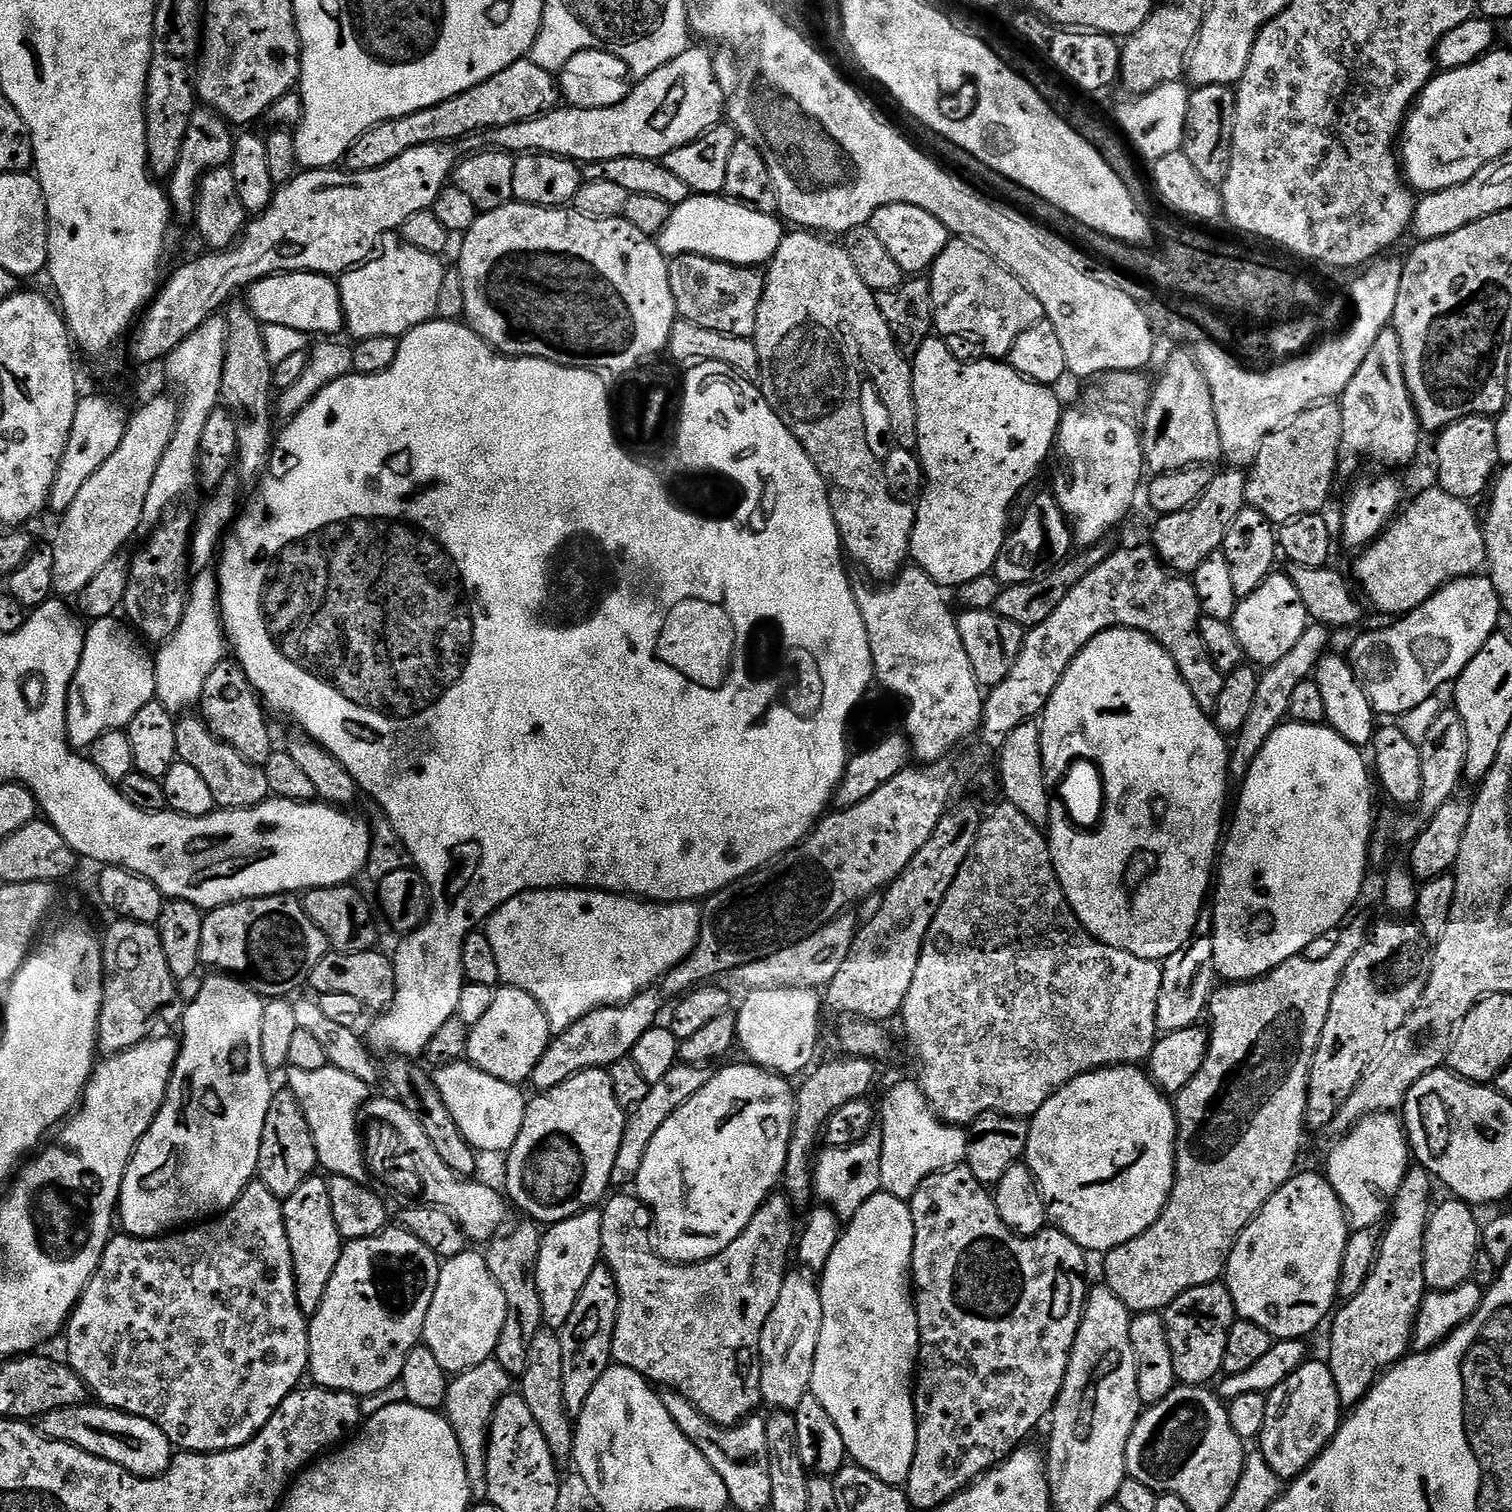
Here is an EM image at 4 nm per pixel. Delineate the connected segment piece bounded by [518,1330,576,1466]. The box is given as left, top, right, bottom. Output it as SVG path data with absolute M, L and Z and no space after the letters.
M542 1330L534 1338L534 1346L530 1350L530 1362L524 1375L518 1380L518 1392L523 1396L526 1406L530 1406L530 1414L534 1414L534 1422L538 1422L538 1430L542 1430L546 1446L550 1446L550 1454L556 1459L557 1465L571 1465L576 1430L573 1417L568 1414L564 1397L562 1342L555 1331Z

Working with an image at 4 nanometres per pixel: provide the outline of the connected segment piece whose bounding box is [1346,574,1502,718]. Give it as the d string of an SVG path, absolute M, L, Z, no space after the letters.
M1487 575L1462 576L1443 584L1426 602L1422 602L1413 612L1403 613L1391 621L1389 628L1376 628L1373 632L1364 632L1346 652L1358 682L1370 698L1373 712L1384 718L1399 718L1409 712L1418 702L1437 695L1443 684L1451 685L1466 670L1470 658L1482 650L1482 646L1497 635L1502 617L1500 599Z

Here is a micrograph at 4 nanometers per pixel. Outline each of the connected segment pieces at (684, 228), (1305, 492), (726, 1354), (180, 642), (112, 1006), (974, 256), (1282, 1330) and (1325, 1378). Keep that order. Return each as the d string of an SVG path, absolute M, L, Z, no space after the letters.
M692 194L686 202L673 207L666 226L660 231L658 243L661 252L669 258L698 254L727 264L764 266L778 250L784 235L785 225L776 216L762 214L759 208L741 204L720 194Z
M1321 402L1308 408L1298 418L1290 420L1286 426L1274 430L1262 442L1247 473L1246 504L1258 510L1273 525L1279 526L1299 516L1314 516L1323 513L1332 492L1332 483L1338 480L1340 462L1340 439L1342 438L1342 410L1339 403Z
M628 1194L616 1195L620 1196L609 1195L602 1208L602 1246L600 1247L603 1263L616 1276L616 1285L620 1295L618 1318L616 1319L614 1338L612 1339L613 1361L642 1374L653 1385L663 1386L669 1392L682 1394L682 1398L689 1400L705 1418L716 1424L731 1426L748 1419L759 1409L756 1407L761 1407L762 1404L760 1395L760 1339L762 1338L762 1330L766 1318L770 1318L770 1310L774 1310L774 1302L778 1302L778 1294L782 1294L782 1282L790 1271L788 1255L791 1252L793 1255L794 1252L794 1237L798 1232L798 1224L796 1228L795 1214L797 1215L797 1213L794 1211L792 1201L784 1194L769 1196L767 1202L758 1210L758 1214L754 1214L750 1226L746 1226L746 1230L742 1234L738 1234L738 1238L734 1238L734 1242L730 1242L730 1246L726 1246L726 1250L722 1250L711 1260L701 1260L698 1264L678 1264L665 1260L654 1247L654 1236L650 1231L650 1209L648 1205L632 1194L629 1194L629 1196L624 1196Z
M220 496L217 500L212 500L204 508L205 516L195 521L194 531L191 538L191 555L190 568L195 573L194 579L191 581L188 590L188 600L185 602L185 610L182 614L181 624L174 633L165 642L159 645L155 653L156 661L156 699L162 706L166 706L166 710L173 714L184 714L189 711L191 706L199 705L200 695L206 686L206 678L210 678L210 670L214 670L214 666L221 664L226 659L226 633L224 625L220 618L220 581L217 573L200 572L208 563L213 563L214 557L217 555L218 549L222 544L222 537L225 535L226 529L233 523L234 517L238 512L238 504L231 500L228 496Z
M113 919L108 933L103 933L102 947L104 949L104 997L102 1010L98 1018L98 1034L96 1043L99 1051L105 1057L116 1056L120 1052L138 1046L144 1040L154 1036L167 1036L173 1031L172 1027L181 1023L186 1007L185 997L180 997L181 985L176 976L170 974L170 965L166 963L166 950L162 950L162 938L159 927L155 924Z
M967 238L949 239L942 254L938 254L938 258L932 264L928 285L934 306L932 323L935 331L944 338L960 336L963 332L968 336L977 336L981 346L984 347L983 355L988 358L1007 357L1014 338L1018 338L1022 330L1030 330L1030 326L1045 319L1042 302L1034 298L1028 287L1011 270L999 264L989 252L985 252L979 244L974 244Z
M1303 1171L1293 1175L1291 1180L1287 1180L1287 1182L1273 1194L1270 1198L1270 1202L1266 1202L1266 1206L1262 1206L1260 1213L1242 1230L1242 1234L1236 1239L1236 1245L1230 1254L1228 1264L1224 1267L1224 1275L1222 1277L1223 1283L1227 1284L1230 1290L1230 1298L1234 1298L1237 1317L1262 1326L1262 1330L1266 1330L1276 1340L1304 1340L1308 1338L1308 1335L1310 1335L1324 1319L1324 1323L1329 1319L1330 1313L1333 1311L1334 1305L1338 1300L1338 1278L1342 1270L1342 1254L1346 1254L1346 1246L1348 1245L1348 1237L1350 1235L1348 1216L1344 1213L1344 1207L1338 1198L1338 1194L1334 1194L1334 1190L1330 1186L1327 1175L1320 1173L1319 1176L1316 1172L1302 1172Z
M1309 1358L1304 1361L1282 1386L1274 1386L1274 1390L1267 1393L1266 1426L1262 1426L1262 1434L1258 1438L1258 1452L1264 1456L1266 1462L1274 1470L1281 1482L1291 1482L1301 1476L1310 1467L1334 1438L1342 1423L1342 1409L1338 1398L1338 1386L1334 1386L1334 1374L1330 1374L1330 1366L1323 1359Z

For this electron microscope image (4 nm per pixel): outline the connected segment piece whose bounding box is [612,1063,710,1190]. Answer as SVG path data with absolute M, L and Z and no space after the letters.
M677 1063L676 1067L662 1078L662 1082L652 1085L650 1094L646 1094L646 1102L638 1106L636 1112L627 1117L622 1134L622 1146L618 1146L618 1158L614 1158L614 1174L612 1175L613 1185L617 1189L624 1190L627 1186L635 1185L638 1178L638 1170L642 1170L642 1158L646 1158L646 1150L650 1142L654 1142L654 1134L662 1130L662 1122L670 1118L683 1106L694 1094L698 1094L707 1086L710 1079L710 1072L707 1067L693 1066L690 1064Z

